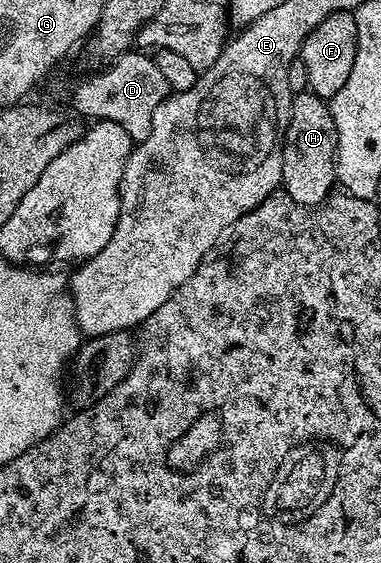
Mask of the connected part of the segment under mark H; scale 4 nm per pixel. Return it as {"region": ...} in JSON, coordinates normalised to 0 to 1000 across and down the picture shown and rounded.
{"region":[[[811,158],[774,167],[761,178],[756,229],[740,252],[738,337],[801,368],[837,368],[866,352],[882,332],[882,286],[887,245],[882,215],[866,199],[864,181],[822,169]]]}

